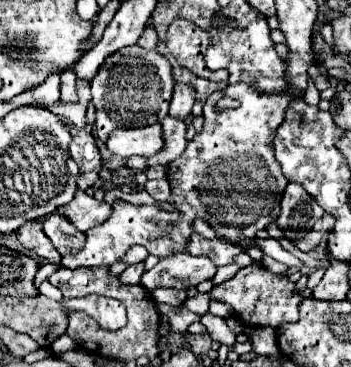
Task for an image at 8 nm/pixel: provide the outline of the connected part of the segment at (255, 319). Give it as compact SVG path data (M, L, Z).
M252 263L240 269L232 279L214 287L214 295L220 295L220 301L228 303L234 309L234 315L248 327L274 327L278 329L282 323L296 323L298 321L298 305L312 297L312 289L298 291L292 281L284 275L274 275L268 269Z

